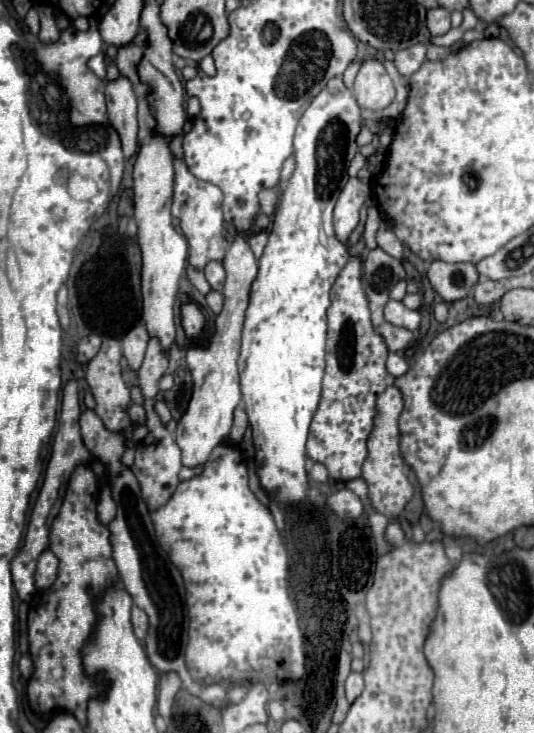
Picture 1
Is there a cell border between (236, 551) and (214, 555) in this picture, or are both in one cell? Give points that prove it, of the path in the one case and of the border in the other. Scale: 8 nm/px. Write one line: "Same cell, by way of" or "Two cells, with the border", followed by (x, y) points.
Same cell, by way of (228, 555)

